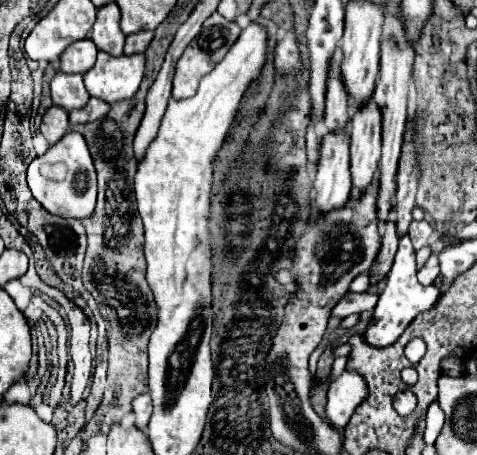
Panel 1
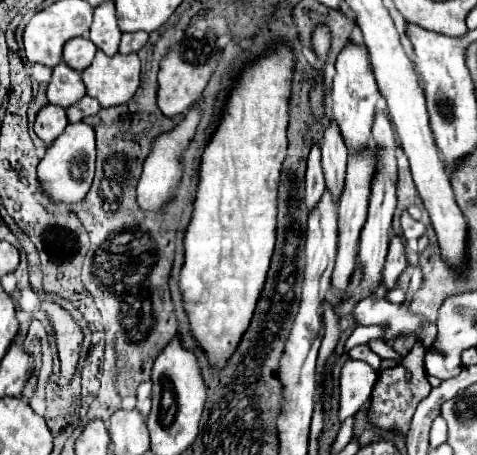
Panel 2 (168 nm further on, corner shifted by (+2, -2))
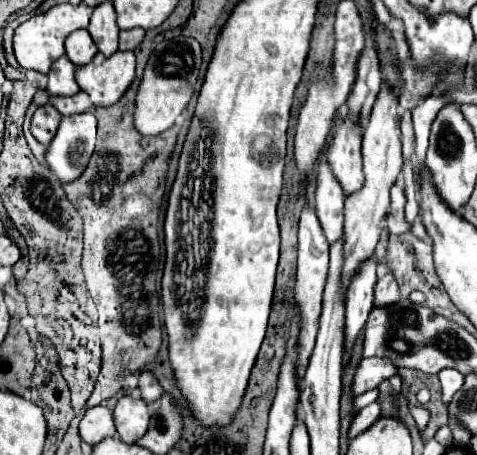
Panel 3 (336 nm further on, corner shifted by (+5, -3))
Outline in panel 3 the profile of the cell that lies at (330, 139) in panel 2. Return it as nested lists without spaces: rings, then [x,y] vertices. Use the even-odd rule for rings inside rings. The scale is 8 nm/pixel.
[[[321,161],[317,169],[315,179],[315,211],[321,221],[321,227],[325,231],[325,237],[329,243],[337,241],[343,233],[343,191],[339,189],[339,181],[335,181],[335,175],[331,173],[331,165],[327,161]]]

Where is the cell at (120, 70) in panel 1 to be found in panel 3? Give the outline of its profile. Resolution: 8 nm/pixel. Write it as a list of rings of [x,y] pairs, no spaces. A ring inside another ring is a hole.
[[[117,51],[107,59],[97,53],[91,63],[75,69],[75,81],[91,97],[95,107],[107,107],[119,101],[135,79],[135,53]]]

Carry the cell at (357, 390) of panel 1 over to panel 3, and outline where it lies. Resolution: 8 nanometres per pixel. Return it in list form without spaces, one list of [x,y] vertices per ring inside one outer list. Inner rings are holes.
[[[371,357],[371,359],[361,359],[361,363],[355,369],[353,375],[353,383],[351,383],[351,393],[353,395],[361,395],[365,391],[377,389],[379,383],[391,375],[395,375],[397,369],[391,361],[387,359],[379,359],[379,357]]]

